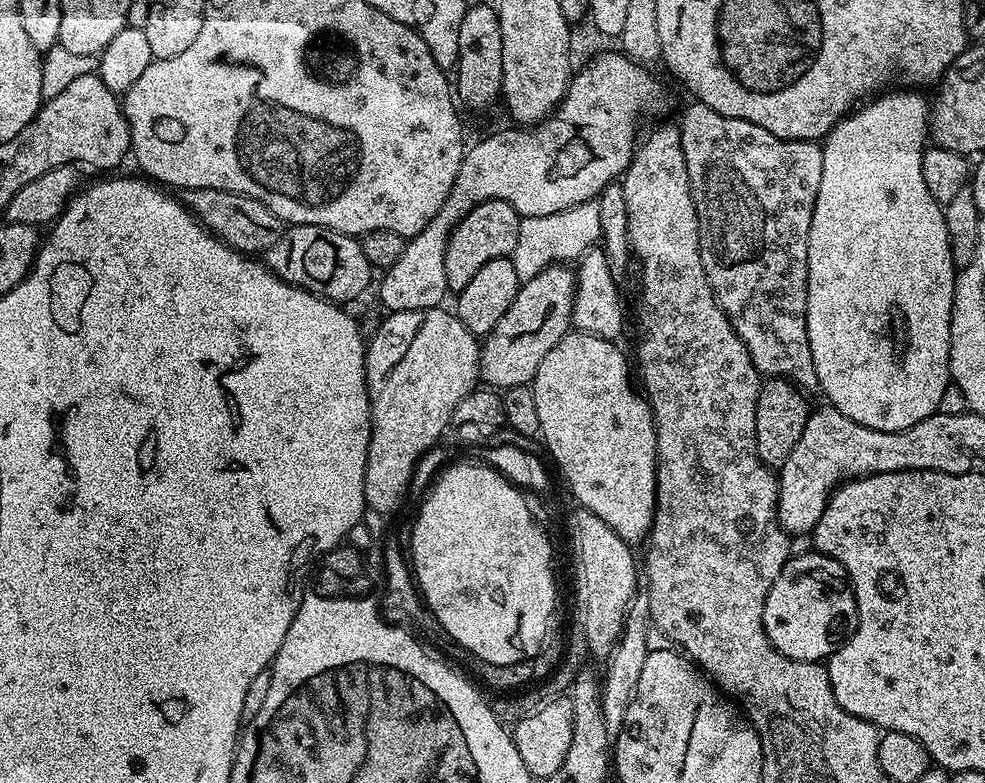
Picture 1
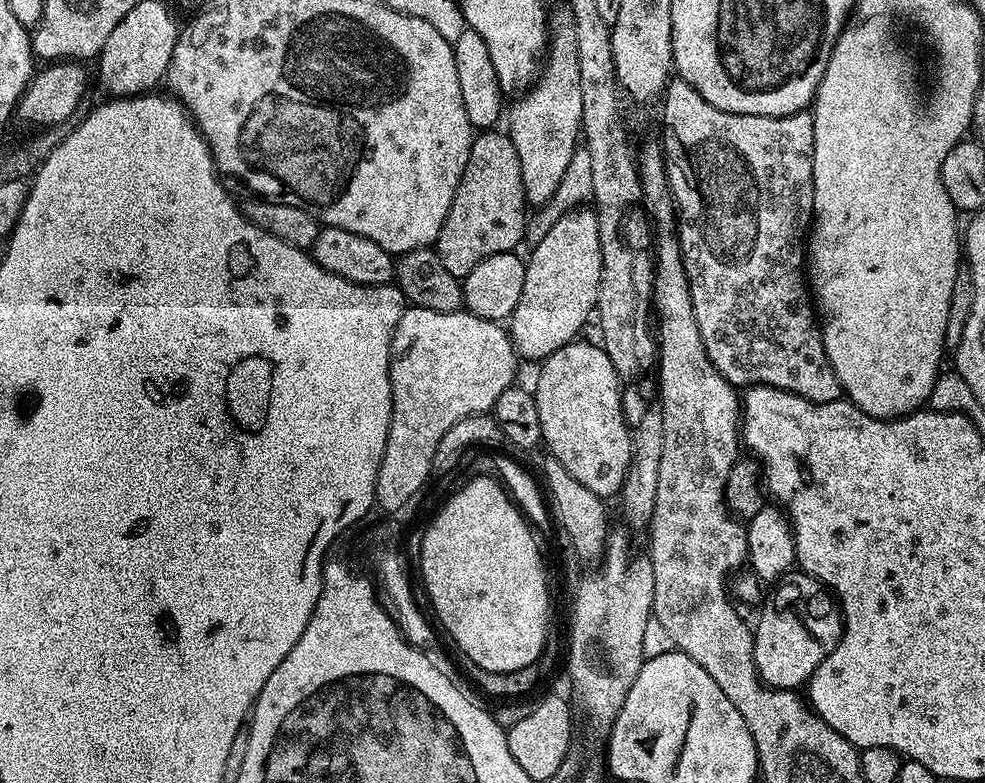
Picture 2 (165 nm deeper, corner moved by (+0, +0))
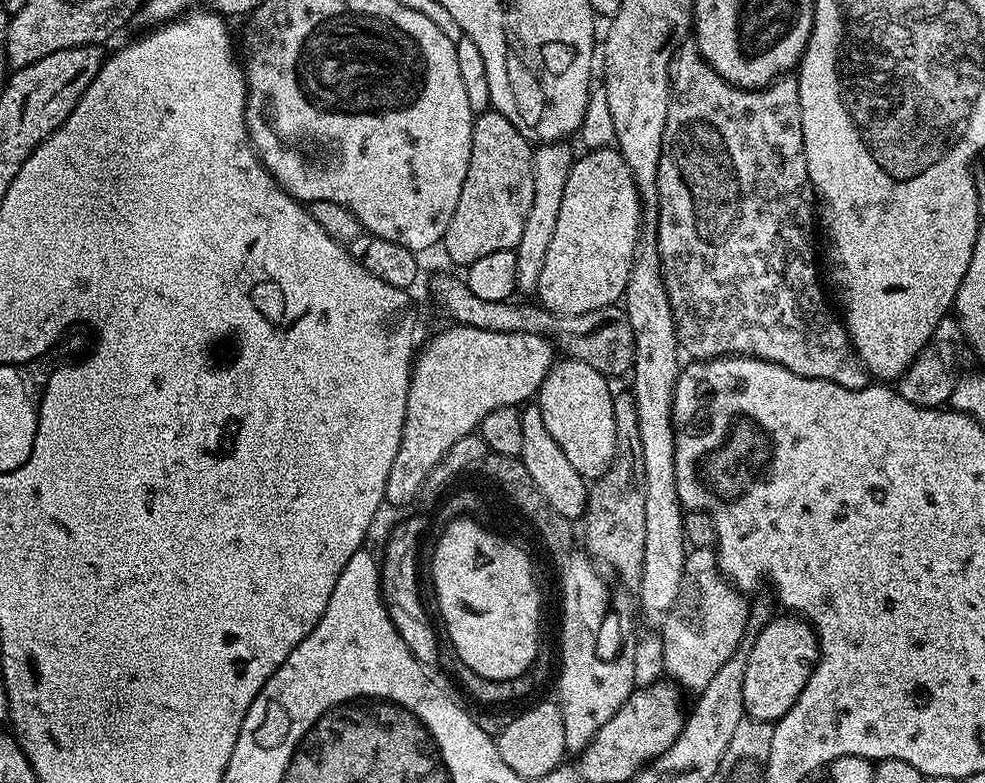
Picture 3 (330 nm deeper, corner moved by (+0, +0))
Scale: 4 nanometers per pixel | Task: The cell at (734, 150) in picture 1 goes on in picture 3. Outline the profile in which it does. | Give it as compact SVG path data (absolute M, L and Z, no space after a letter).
M682 42L676 48L676 53L672 56L672 71L670 73L670 95L668 97L668 117L666 118L666 130L662 134L662 158L658 162L658 254L660 255L660 269L666 282L666 294L670 298L670 310L674 314L676 323L676 340L679 342L685 357L692 360L715 360L718 356L753 356L755 360L768 360L771 364L782 366L802 378L818 378L826 382L834 382L834 386L846 386L846 390L858 390L867 388L870 377L860 357L856 355L852 339L848 336L848 330L844 326L844 321L828 305L828 300L824 297L824 292L820 289L820 280L816 277L816 252L818 256L818 236L814 231L814 221L818 216L818 204L814 199L810 174L806 166L806 154L804 153L804 139L802 138L802 106L800 105L800 82L795 75L785 74L778 80L767 84L765 88L739 88L726 78L718 75L702 58L702 54L696 51L695 43Z

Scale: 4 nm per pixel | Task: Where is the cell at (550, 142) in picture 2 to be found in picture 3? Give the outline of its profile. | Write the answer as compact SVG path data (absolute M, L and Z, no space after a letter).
M553 142L541 144L535 149L532 157L534 170L534 202L530 214L526 214L526 226L522 226L522 238L515 246L516 253L516 286L522 293L535 293L538 286L538 274L542 274L542 262L546 262L546 250L550 250L550 241L554 238L554 225L558 222L558 210L562 206L562 193L566 191L566 178L572 169L574 153L567 148L567 143Z

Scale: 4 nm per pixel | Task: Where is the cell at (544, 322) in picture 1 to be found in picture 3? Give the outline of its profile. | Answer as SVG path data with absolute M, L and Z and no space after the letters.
M612 146L593 148L585 156L573 159L572 169L566 178L566 191L562 193L562 206L558 210L558 222L554 225L554 238L550 250L546 250L546 262L542 262L542 274L538 274L535 295L543 307L557 316L586 314L586 310L598 310L616 304L623 297L626 282L630 278L630 266L634 262L634 250L640 237L640 195L626 166L626 158Z

